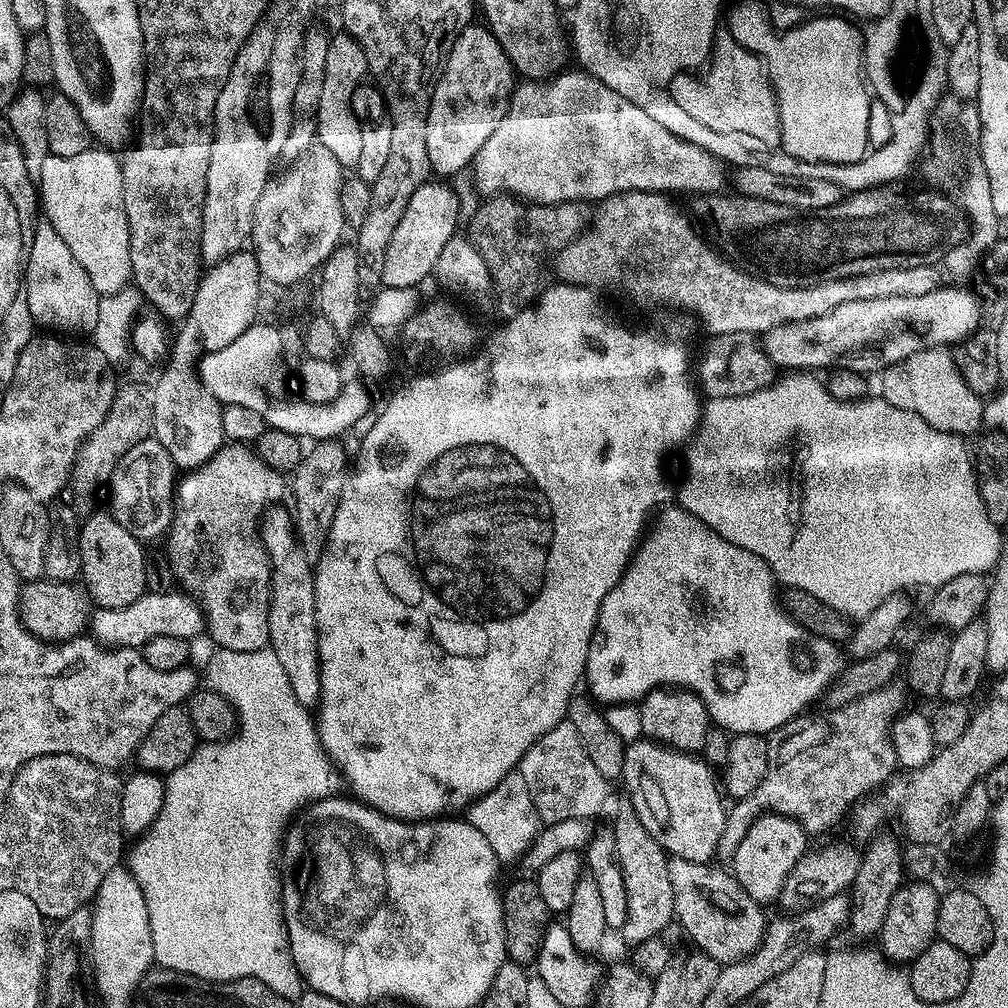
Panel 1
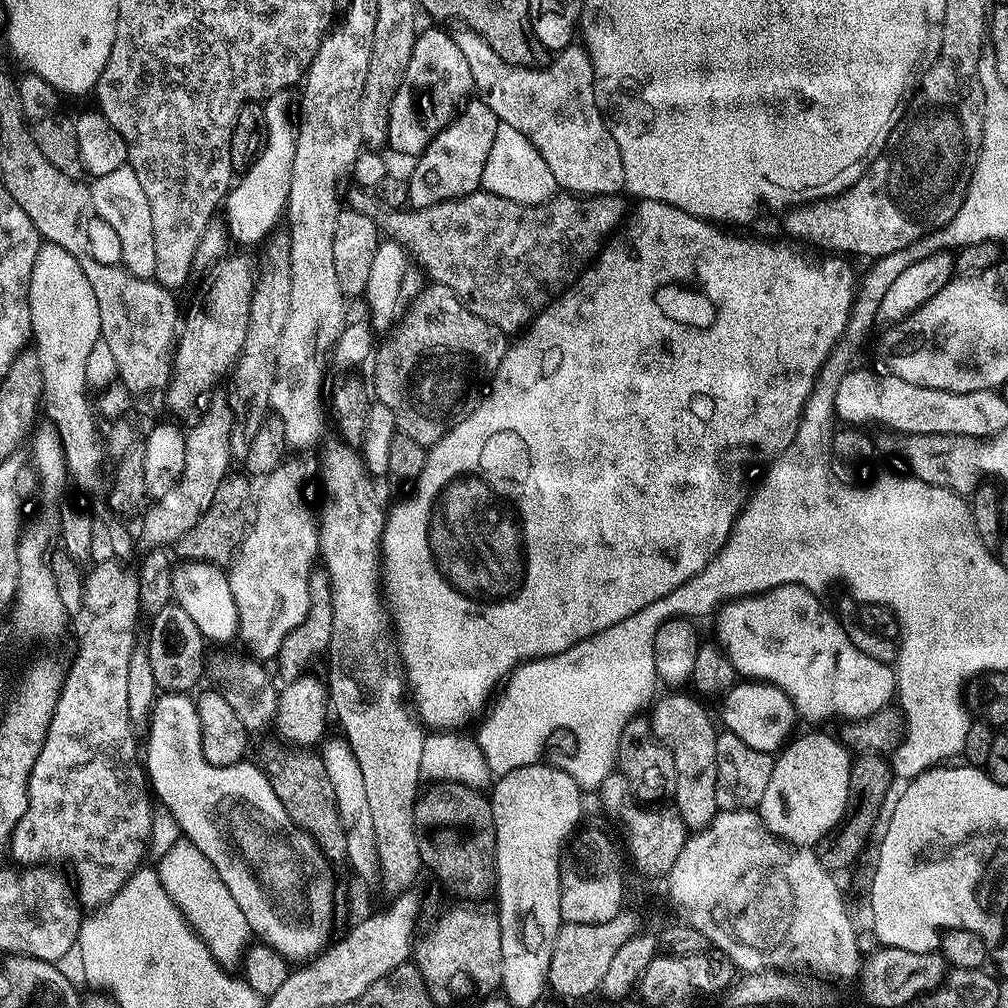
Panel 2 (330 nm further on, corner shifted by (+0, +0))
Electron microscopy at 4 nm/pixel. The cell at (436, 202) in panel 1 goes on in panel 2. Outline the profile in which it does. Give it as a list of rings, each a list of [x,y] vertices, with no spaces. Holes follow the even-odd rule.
[[[469,99],[453,120],[432,139],[427,150],[420,153],[414,174],[407,180],[408,204],[412,208],[425,208],[481,191],[482,174],[499,124],[494,110],[490,110],[483,100]]]

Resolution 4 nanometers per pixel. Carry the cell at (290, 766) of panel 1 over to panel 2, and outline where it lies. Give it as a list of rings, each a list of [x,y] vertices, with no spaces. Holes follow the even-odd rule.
[[[179,842],[167,850],[158,862],[158,871],[166,894],[176,903],[176,909],[184,915],[184,920],[199,936],[200,941],[210,950],[210,954],[225,969],[243,961],[245,952],[250,947],[250,933],[246,914],[238,910],[226,882],[214,869],[212,863],[193,844]]]

